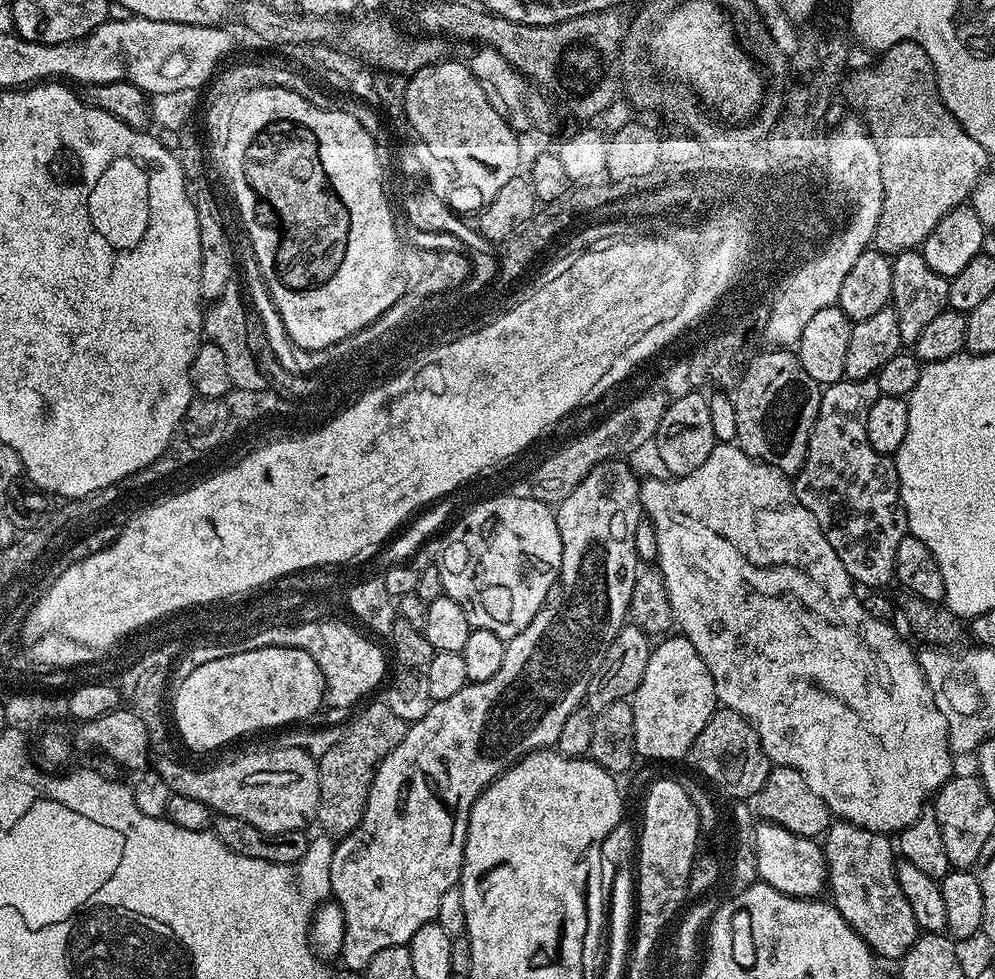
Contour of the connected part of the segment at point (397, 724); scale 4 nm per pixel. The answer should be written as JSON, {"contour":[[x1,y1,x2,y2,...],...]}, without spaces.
{"contour":[[383,702,361,707,356,721,348,724,348,733,338,746,330,746,326,754,319,757,320,765,320,801,316,811,316,820,335,838,349,836,362,822,370,786,380,763,406,738,409,721,398,718,394,710]]}

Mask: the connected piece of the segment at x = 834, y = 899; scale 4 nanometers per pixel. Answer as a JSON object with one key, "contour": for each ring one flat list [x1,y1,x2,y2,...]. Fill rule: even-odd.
{"contour":[[836,822,822,837,824,861,828,867,827,887,832,888,831,903,846,918,846,922,867,942,877,957,888,960,903,960,906,950,914,946,917,936,921,935,916,925,914,910,902,894,896,877,897,857,894,844,882,832,871,832,857,824]]}

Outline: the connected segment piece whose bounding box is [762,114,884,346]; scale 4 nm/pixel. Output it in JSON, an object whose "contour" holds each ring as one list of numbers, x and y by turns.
{"contour":[[851,114,836,129,831,129,829,146,831,147,831,181,841,195,847,196,848,201,857,204,855,215,852,216,848,232,837,236,827,248,827,253,808,264,802,272,789,280,783,295,777,300,776,310,772,319,762,324,764,336,772,346,796,346,802,338,802,330,818,314,818,310,830,308,836,304,838,290,842,290,842,282,846,274,854,267,858,254,869,251,870,245,876,239,878,218,884,205,884,187,878,148,874,146,871,132,859,115]]}

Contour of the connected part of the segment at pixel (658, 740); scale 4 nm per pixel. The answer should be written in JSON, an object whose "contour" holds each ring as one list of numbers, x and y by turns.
{"contour":[[668,634,659,641,660,644,651,649,646,662,646,674,642,674,642,682,638,682,636,691,630,697,634,710,634,746,637,757,645,756,648,760,680,760,687,757,692,750,693,742,702,734,702,726,710,722,713,712,718,707,714,678,710,678,710,670,706,670,706,662,694,650,694,646,682,634]]}

